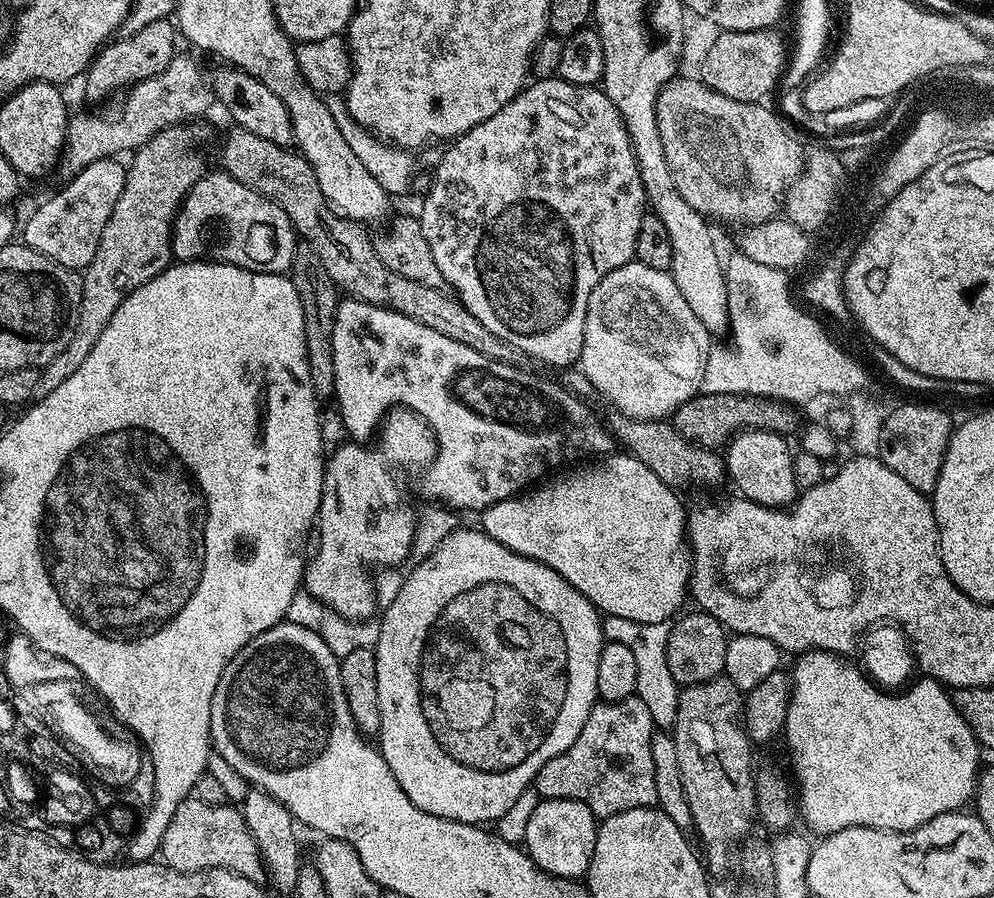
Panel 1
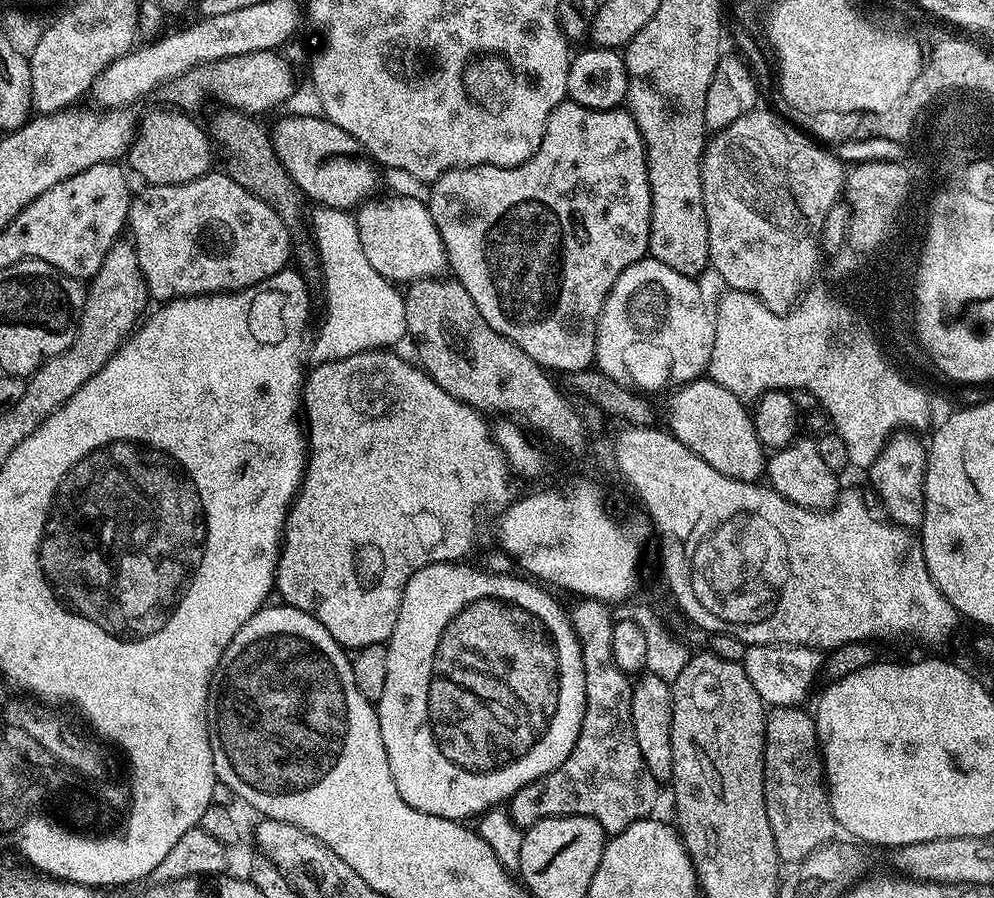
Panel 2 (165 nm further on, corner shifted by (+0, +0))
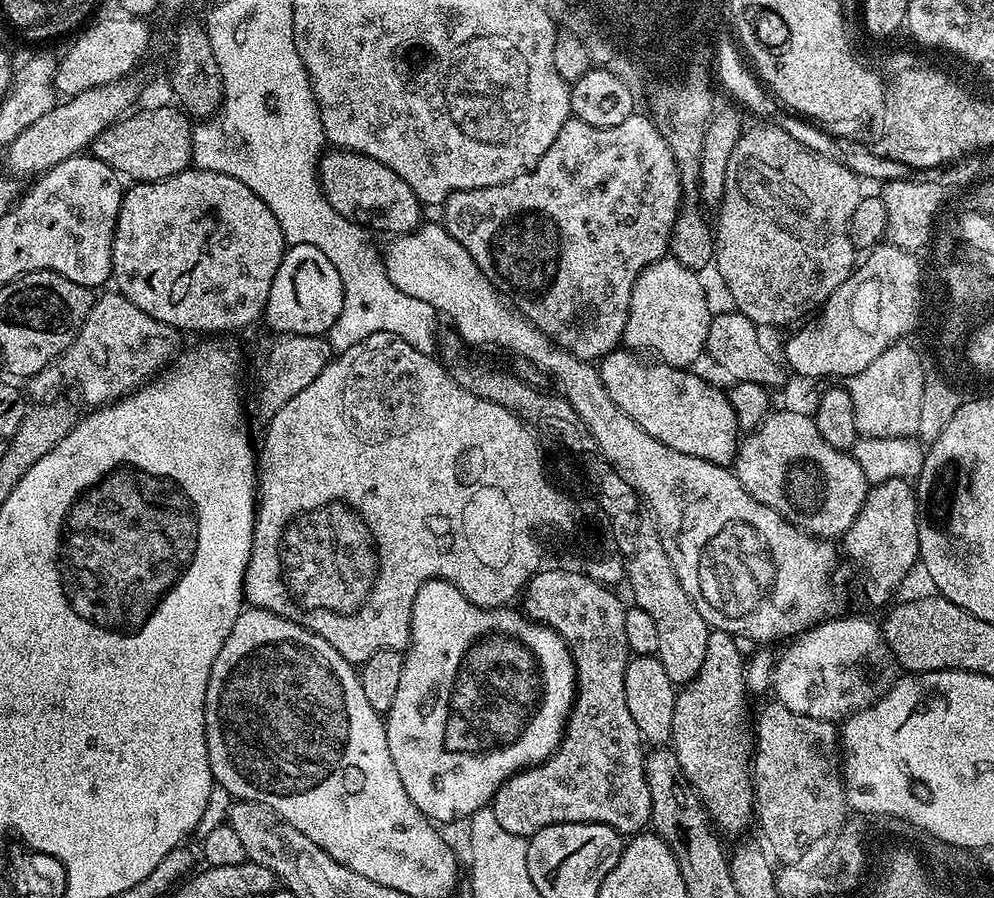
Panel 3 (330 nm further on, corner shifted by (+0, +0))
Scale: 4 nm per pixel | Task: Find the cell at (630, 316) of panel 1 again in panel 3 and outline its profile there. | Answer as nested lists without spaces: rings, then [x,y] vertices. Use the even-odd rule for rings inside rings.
[[[665,258],[642,270],[634,282],[622,344],[625,349],[647,354],[659,363],[687,369],[700,355],[705,355],[712,317],[701,277],[678,261]]]

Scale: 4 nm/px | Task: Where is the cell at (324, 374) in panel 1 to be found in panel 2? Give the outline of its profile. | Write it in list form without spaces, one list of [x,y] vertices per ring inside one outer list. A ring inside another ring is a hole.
[[[220,110],[212,120],[211,137],[219,147],[221,144],[228,151],[226,175],[234,182],[238,182],[238,186],[242,186],[247,192],[266,202],[266,206],[270,206],[270,210],[274,210],[274,214],[282,218],[282,226],[288,228],[291,255],[300,263],[299,271],[304,274],[312,271],[315,273],[320,267],[320,254],[316,251],[310,235],[306,212],[304,216],[304,204],[306,205],[304,191],[296,185],[294,178],[290,178],[290,174],[286,174],[282,162],[278,162],[278,154],[272,145],[269,129],[263,128],[256,120],[259,119],[252,114]]]

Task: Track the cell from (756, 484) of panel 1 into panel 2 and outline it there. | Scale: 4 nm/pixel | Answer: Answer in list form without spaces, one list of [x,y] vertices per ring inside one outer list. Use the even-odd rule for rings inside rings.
[[[701,378],[692,381],[691,384],[683,385],[679,390],[673,391],[672,396],[672,418],[670,420],[670,431],[678,437],[686,447],[698,458],[710,462],[714,470],[726,474],[735,480],[759,481],[766,472],[766,449],[761,444],[758,434],[754,430],[752,412],[747,408],[745,401],[739,400],[730,390],[718,386],[713,380]]]

